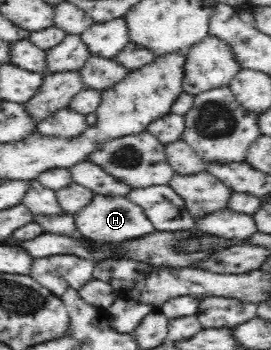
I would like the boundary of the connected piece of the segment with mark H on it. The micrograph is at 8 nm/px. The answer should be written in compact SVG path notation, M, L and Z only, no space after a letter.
M94 194L89 205L86 205L75 215L75 225L77 229L93 241L99 244L117 244L122 241L132 240L153 233L156 229L149 219L145 217L145 212L141 211L139 204L131 202L122 195L103 196Z

